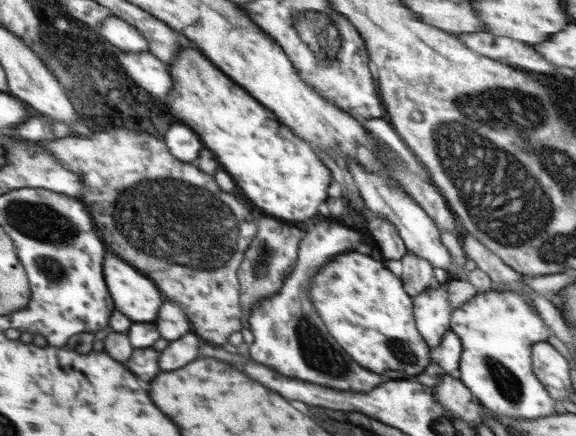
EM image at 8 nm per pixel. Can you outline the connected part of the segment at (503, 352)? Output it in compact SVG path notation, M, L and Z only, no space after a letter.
M488 290L478 292L465 304L453 310L450 318L450 329L460 337L460 381L473 392L484 408L490 412L514 418L514 420L534 420L542 416L552 416L558 413L556 404L559 402L552 398L544 386L538 381L532 370L531 346L548 338L548 325L539 314L527 304L524 297L512 291Z

